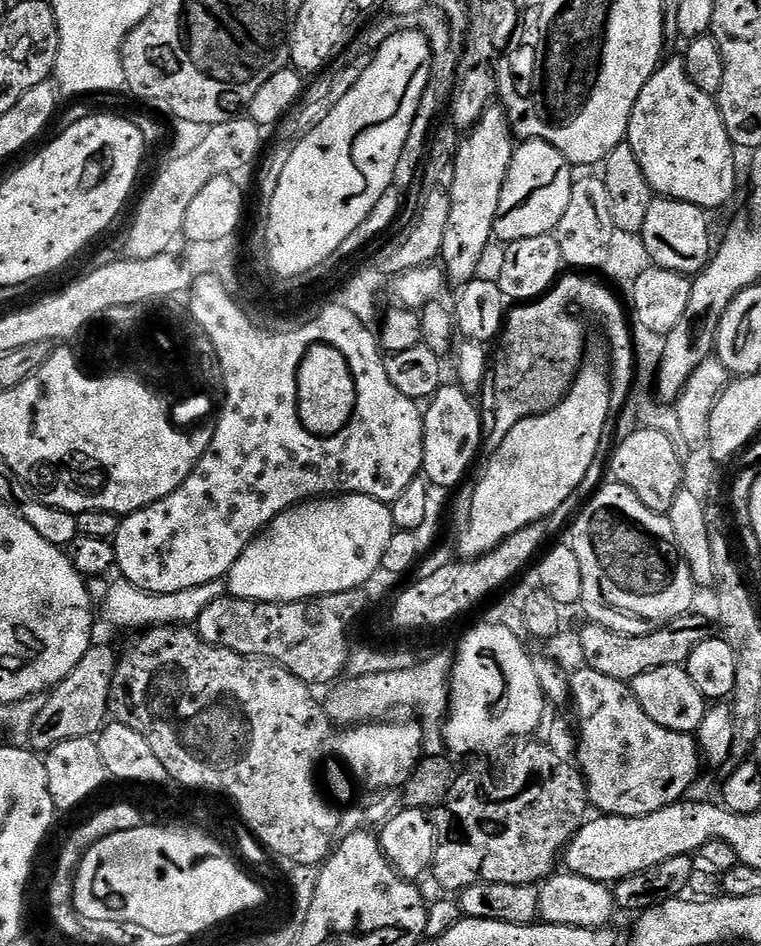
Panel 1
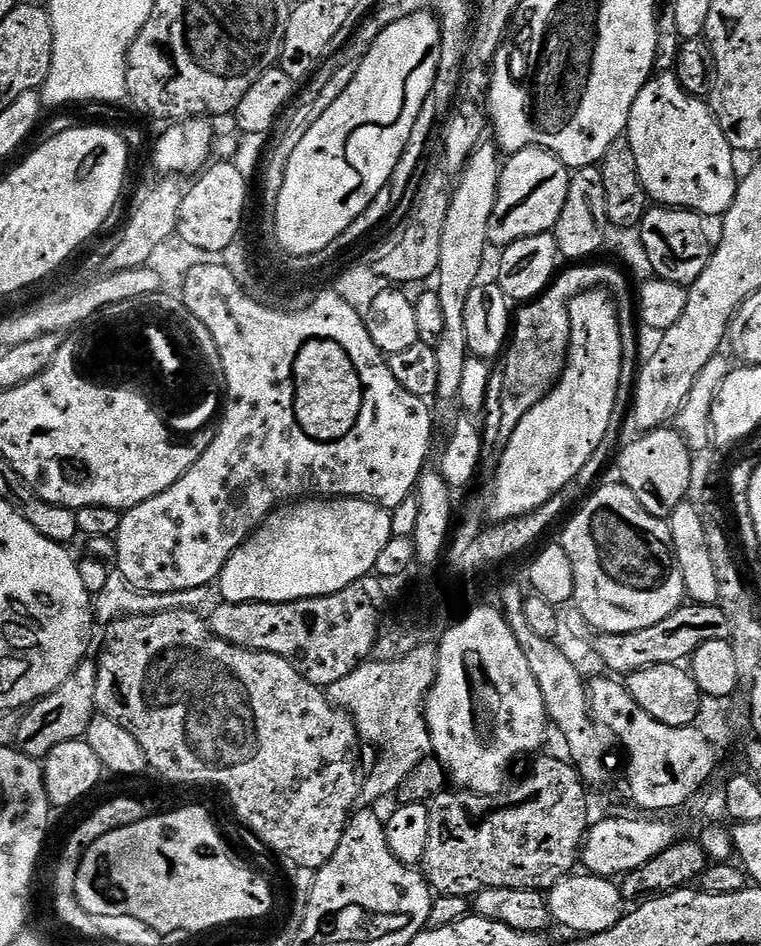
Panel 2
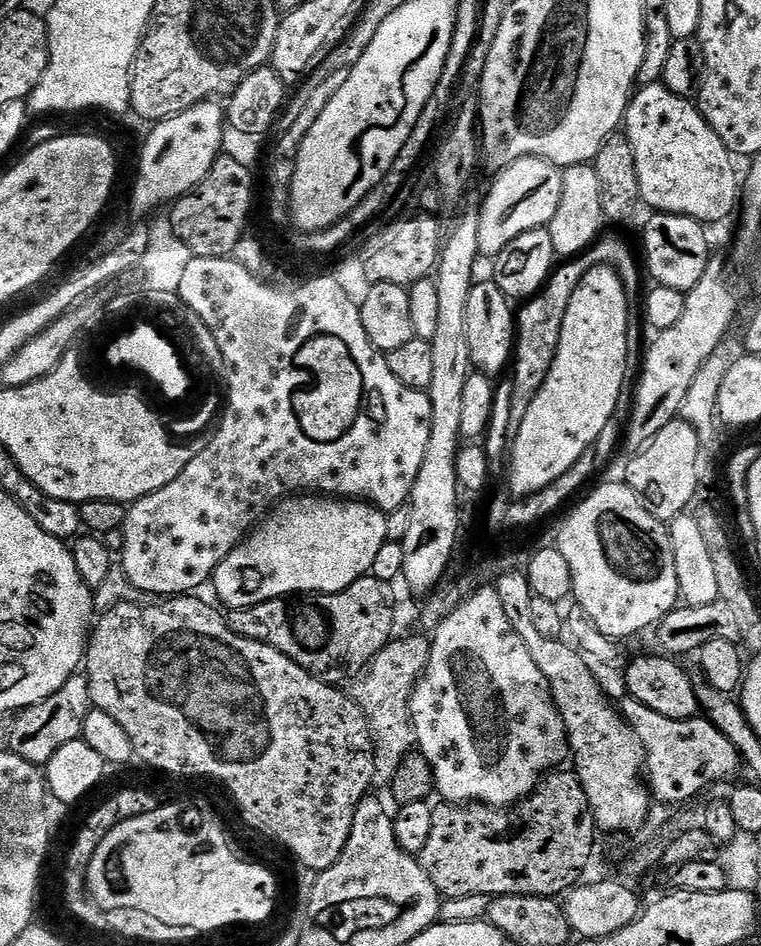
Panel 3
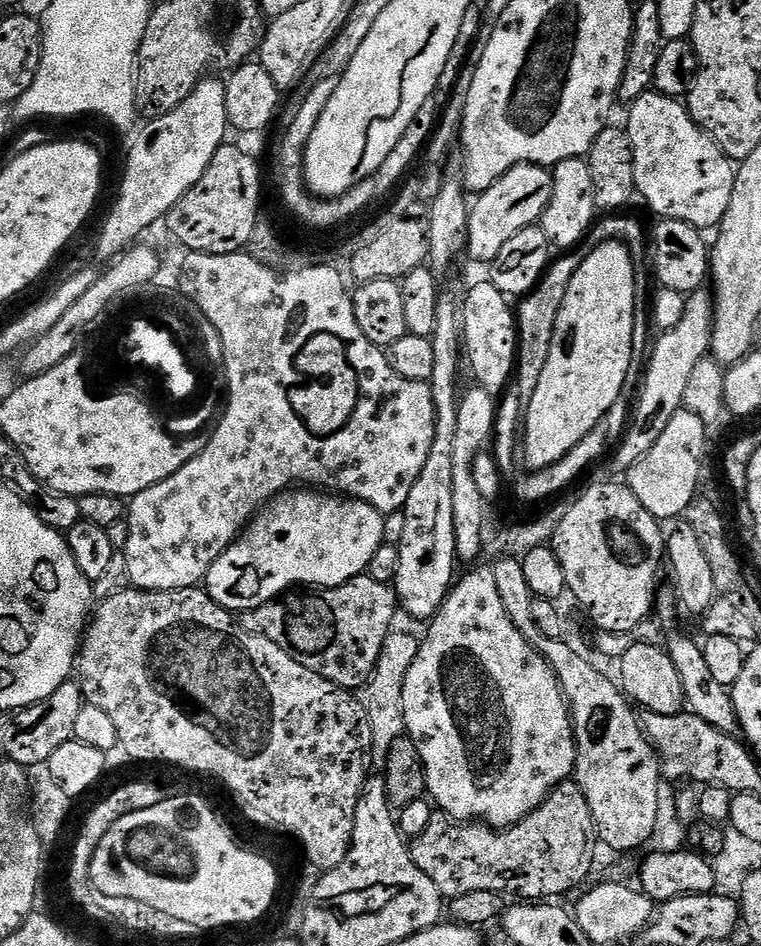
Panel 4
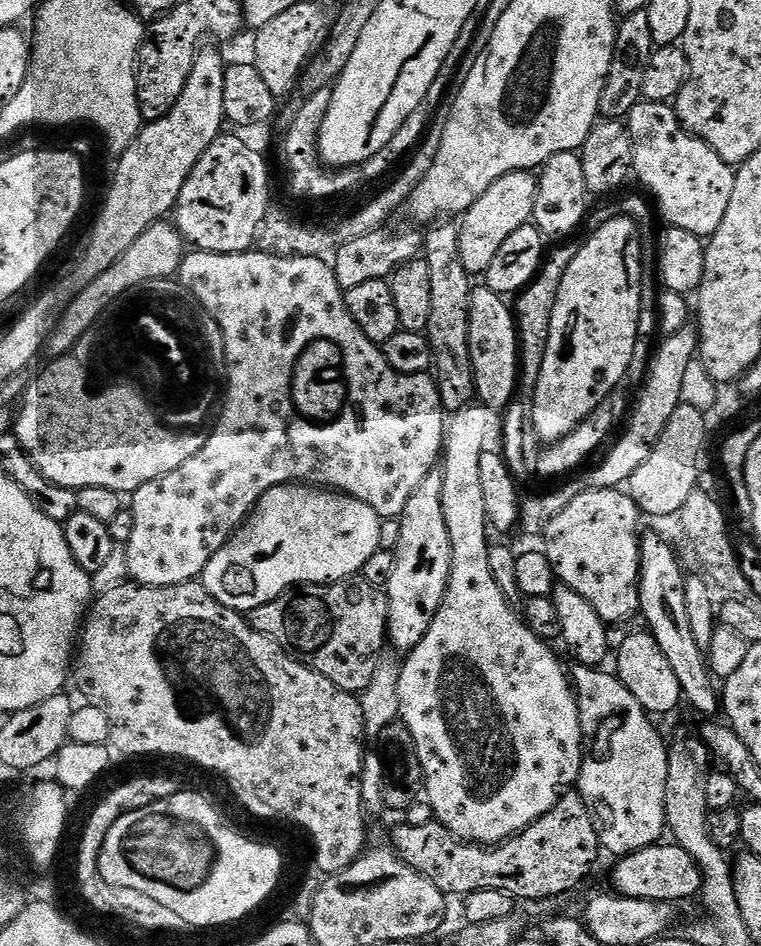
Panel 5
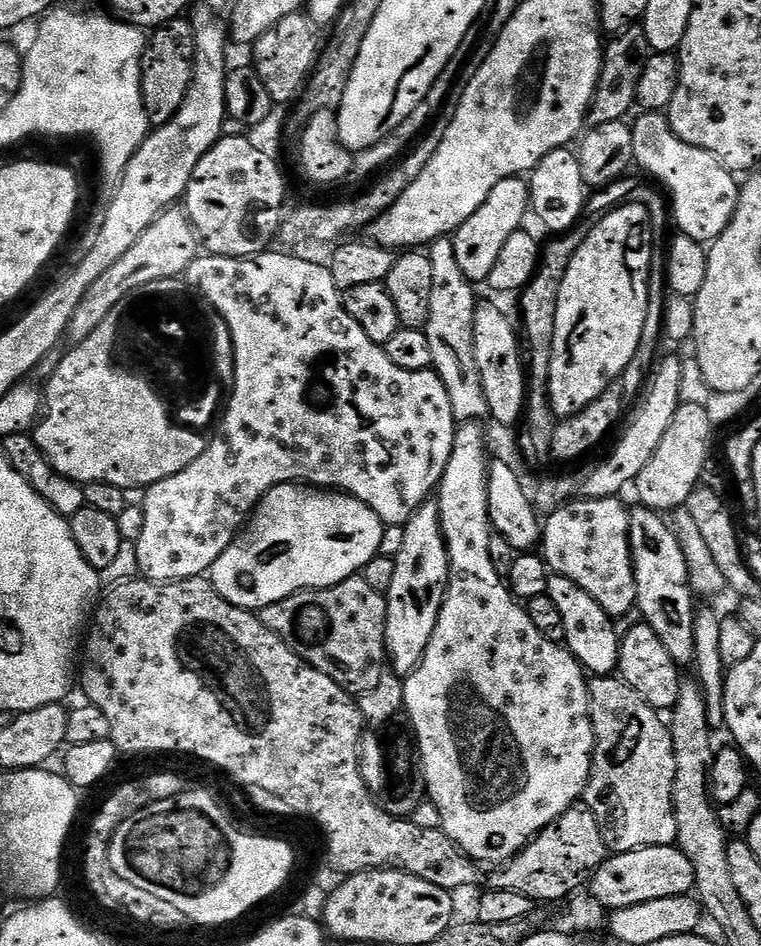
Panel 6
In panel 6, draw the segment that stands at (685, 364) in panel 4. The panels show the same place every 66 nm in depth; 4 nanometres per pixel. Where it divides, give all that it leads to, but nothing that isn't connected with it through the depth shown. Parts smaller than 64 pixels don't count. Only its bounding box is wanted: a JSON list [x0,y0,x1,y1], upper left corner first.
[582,355,682,500]

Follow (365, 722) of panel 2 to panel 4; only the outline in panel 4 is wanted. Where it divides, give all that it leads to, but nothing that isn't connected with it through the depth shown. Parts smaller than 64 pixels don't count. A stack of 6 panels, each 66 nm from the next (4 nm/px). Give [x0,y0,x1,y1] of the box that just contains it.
[359,630,420,769]

